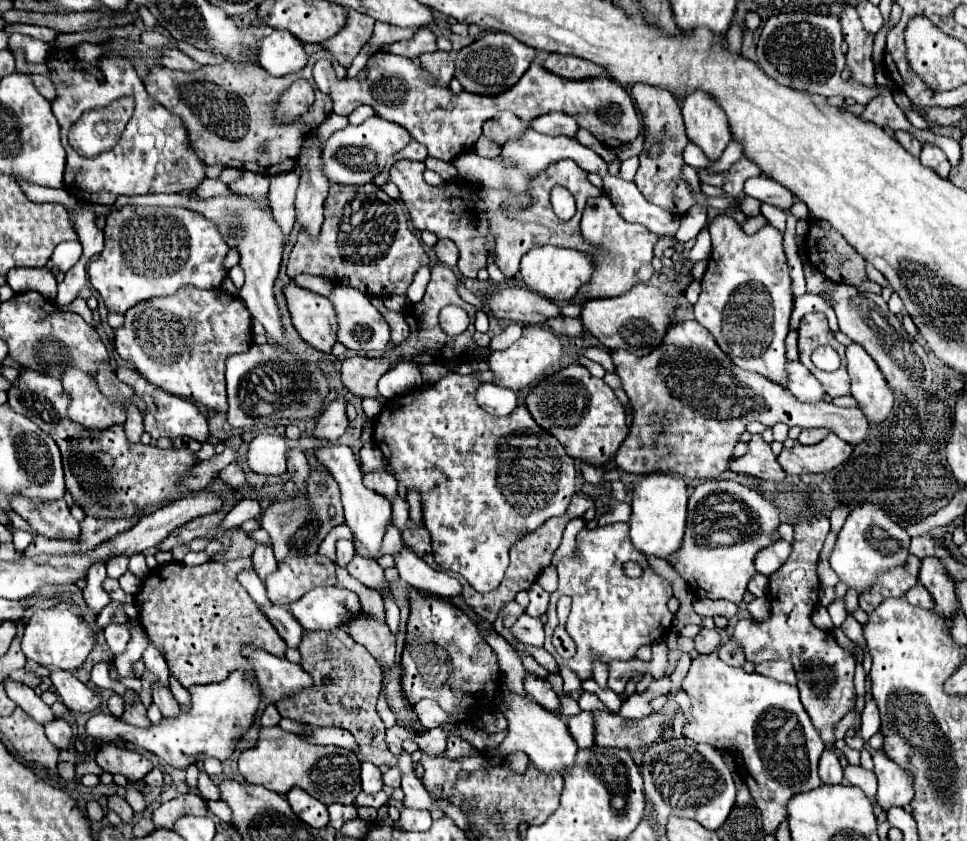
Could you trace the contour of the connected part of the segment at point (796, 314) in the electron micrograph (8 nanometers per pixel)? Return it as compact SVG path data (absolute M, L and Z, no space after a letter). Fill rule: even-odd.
M805 292L803 296L797 296L793 300L793 314L791 314L791 328L799 328L799 320L809 312L823 312L832 332L839 330L838 321L833 308L829 307L817 294Z

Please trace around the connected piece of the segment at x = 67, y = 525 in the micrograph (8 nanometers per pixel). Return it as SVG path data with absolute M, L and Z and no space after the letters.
M21 498L13 500L13 510L19 512L37 534L59 540L77 540L81 536L79 522L71 516L65 500L61 502L45 502L43 506L33 506Z

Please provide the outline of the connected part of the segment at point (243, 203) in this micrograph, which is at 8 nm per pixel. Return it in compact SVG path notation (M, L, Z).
M151 194L151 196L119 196L113 206L97 206L97 204L89 204L89 206L93 208L95 216L109 216L109 214L113 214L113 210L121 210L123 206L185 206L191 210L199 210L201 214L207 214L207 218L217 222L217 226L219 226L221 234L225 234L225 240L229 242L229 246L235 246L241 254L239 264L245 272L245 284L239 290L239 298L249 308L253 320L263 324L269 342L287 346L285 328L281 324L281 312L277 308L277 300L275 300L275 292L273 292L275 280L279 274L279 266L281 266L283 234L271 216L269 200L265 200L263 204L257 204L249 198L241 198L235 194L231 198L207 198L207 200L187 198L185 194Z

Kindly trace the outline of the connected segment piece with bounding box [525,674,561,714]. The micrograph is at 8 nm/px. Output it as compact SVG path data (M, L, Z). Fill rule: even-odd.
M527 674L525 676L525 690L527 694L537 702L541 704L545 710L553 712L553 714L559 714L559 706L561 706L561 700L559 696L551 690L551 684L543 678L537 678L535 674Z

